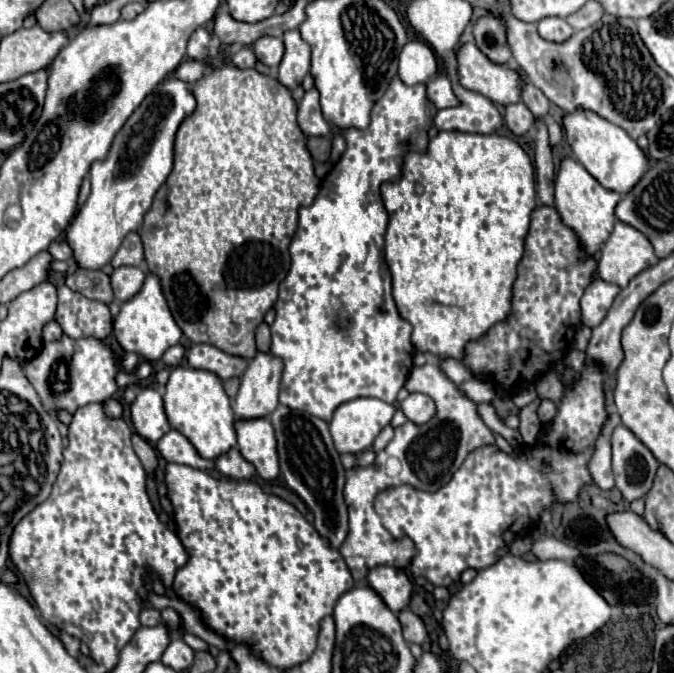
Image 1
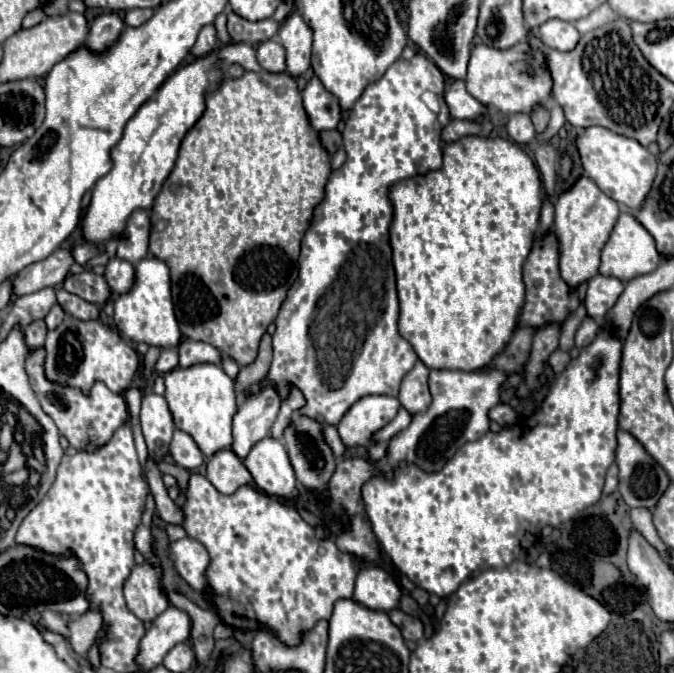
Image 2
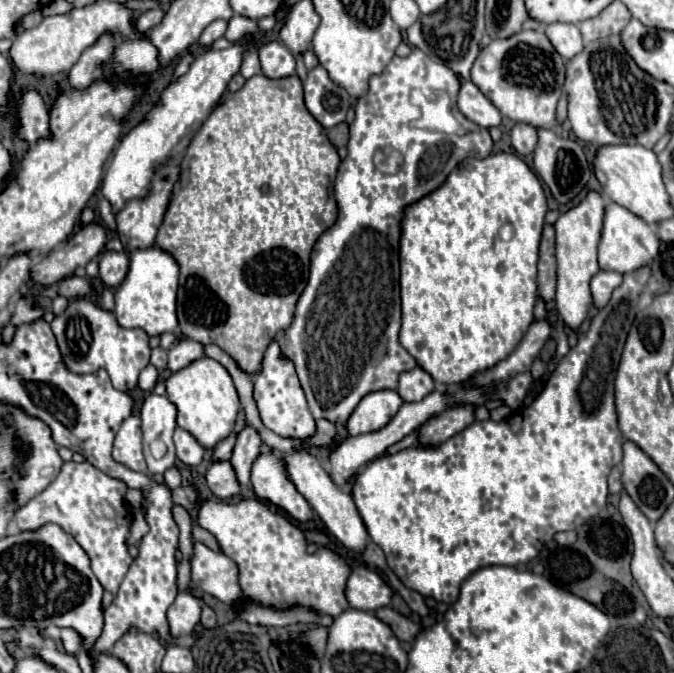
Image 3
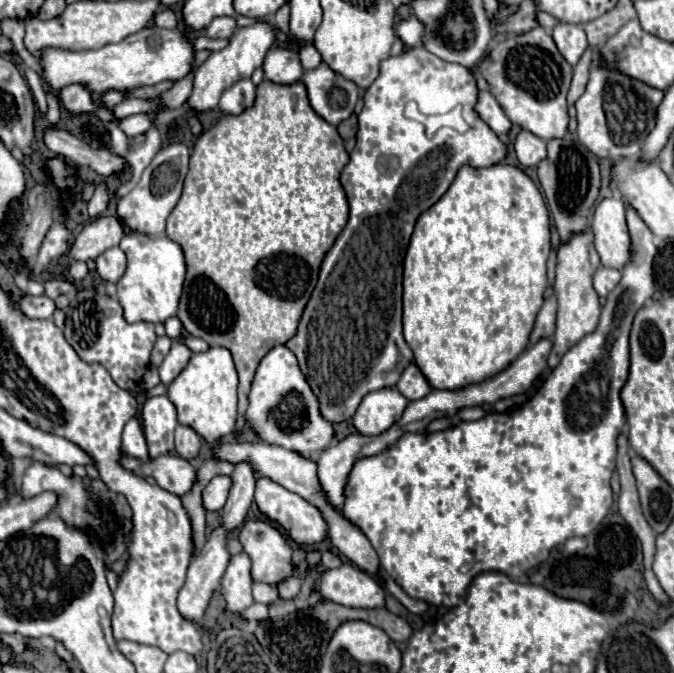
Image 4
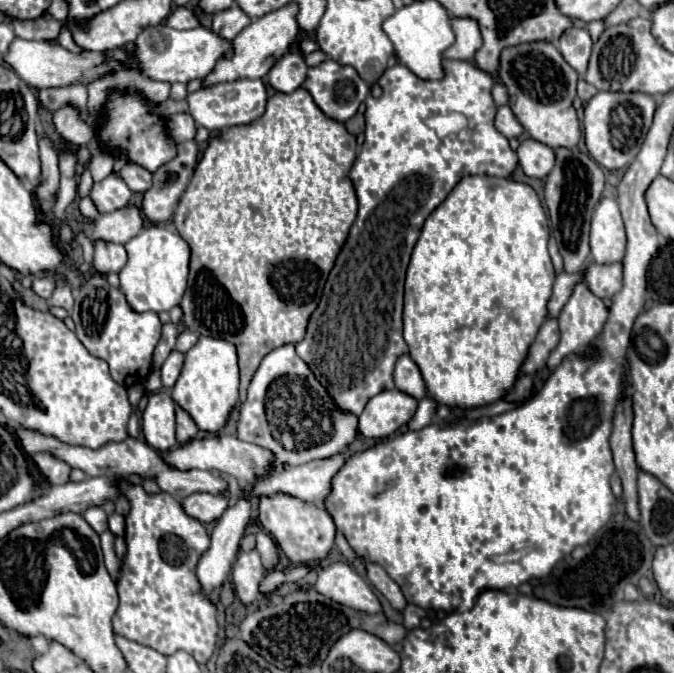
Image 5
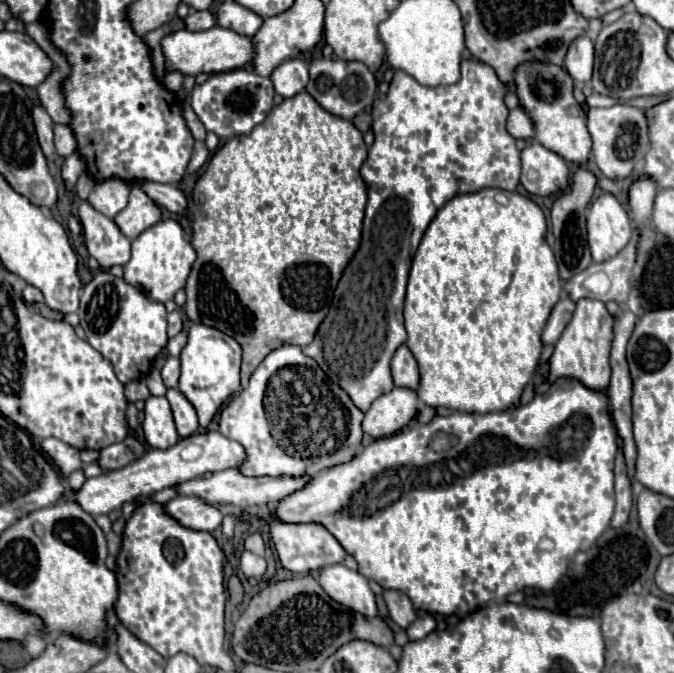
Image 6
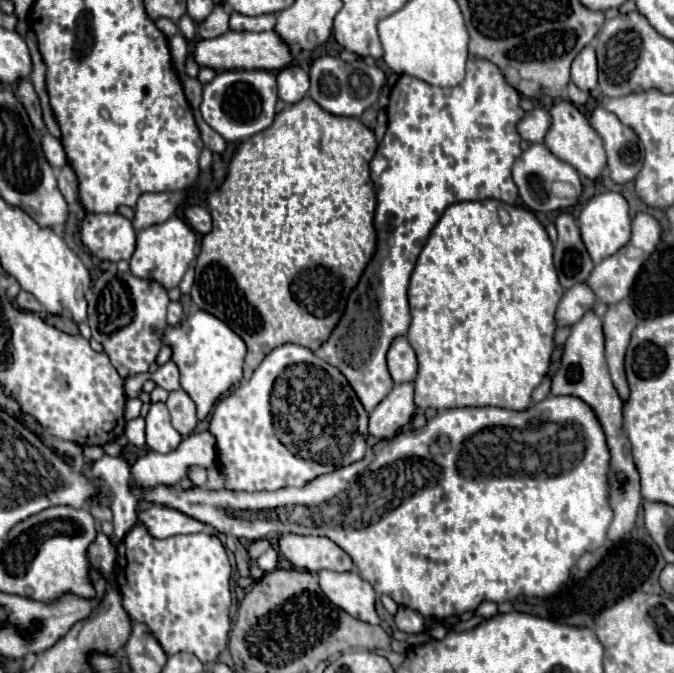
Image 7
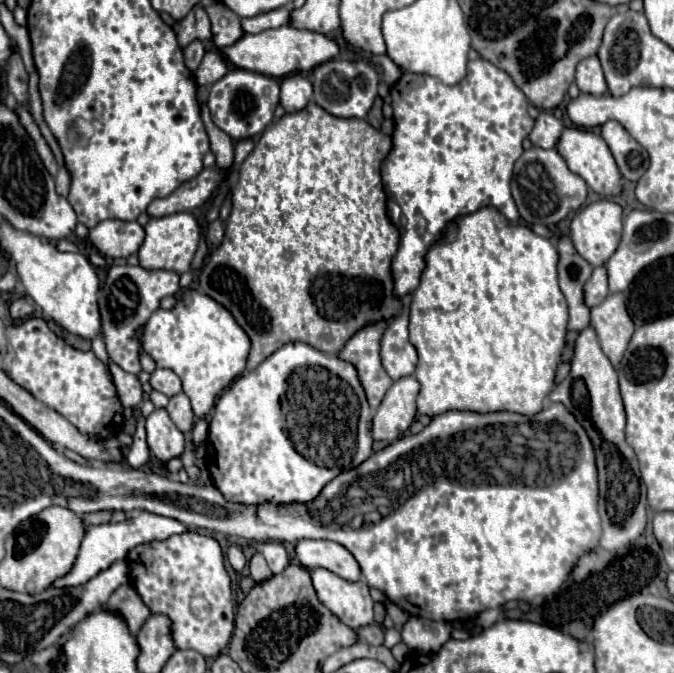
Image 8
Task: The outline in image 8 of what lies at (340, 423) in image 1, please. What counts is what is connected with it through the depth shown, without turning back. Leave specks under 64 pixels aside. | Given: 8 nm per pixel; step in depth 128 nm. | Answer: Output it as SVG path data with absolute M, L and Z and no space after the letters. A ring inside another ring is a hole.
M404 376L392 384L392 388L386 392L380 408L374 414L374 440L394 442L410 428L410 424L416 418L418 394L420 382L414 376Z

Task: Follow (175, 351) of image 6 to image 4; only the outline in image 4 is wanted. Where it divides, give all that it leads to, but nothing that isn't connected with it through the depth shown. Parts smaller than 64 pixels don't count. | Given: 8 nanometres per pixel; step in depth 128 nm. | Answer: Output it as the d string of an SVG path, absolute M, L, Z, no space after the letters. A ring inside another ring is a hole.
M184 336L180 338L182 344L186 344L192 352L204 352L208 348L208 344L202 340L202 338L196 338L196 336Z

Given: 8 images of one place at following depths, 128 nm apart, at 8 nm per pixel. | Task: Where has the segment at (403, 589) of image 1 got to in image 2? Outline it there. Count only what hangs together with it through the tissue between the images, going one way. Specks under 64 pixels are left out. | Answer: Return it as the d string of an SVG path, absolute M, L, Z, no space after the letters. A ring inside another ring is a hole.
M364 566L356 578L354 602L370 610L388 612L398 606L400 586L398 582L380 566Z

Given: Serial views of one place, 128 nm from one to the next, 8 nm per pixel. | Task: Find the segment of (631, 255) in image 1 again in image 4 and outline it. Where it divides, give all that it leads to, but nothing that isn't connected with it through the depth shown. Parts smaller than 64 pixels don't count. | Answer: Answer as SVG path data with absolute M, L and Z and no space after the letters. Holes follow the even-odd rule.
M604 198L594 210L590 228L602 266L620 270L626 260L630 260L630 236L624 220L624 202L618 198Z

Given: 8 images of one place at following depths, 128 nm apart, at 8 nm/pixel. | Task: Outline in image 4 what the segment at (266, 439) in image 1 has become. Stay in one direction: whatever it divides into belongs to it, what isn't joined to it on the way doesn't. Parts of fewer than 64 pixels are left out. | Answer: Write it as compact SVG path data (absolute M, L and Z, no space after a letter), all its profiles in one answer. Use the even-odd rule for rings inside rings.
M258 478L258 482L256 482L256 504L258 504L258 510L268 520L274 520L278 526L282 526L286 530L286 534L300 546L320 544L326 538L326 534L328 534L328 522L324 520L320 508L310 504L302 496L282 488L280 484L274 484L272 480Z

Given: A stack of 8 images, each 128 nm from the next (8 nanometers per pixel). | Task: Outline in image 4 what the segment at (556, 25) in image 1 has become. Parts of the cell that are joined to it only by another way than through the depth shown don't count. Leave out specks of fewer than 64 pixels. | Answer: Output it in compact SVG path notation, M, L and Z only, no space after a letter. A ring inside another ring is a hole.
M558 24L552 32L552 38L554 38L560 54L568 60L568 64L576 66L588 46L584 28L576 26L576 24Z

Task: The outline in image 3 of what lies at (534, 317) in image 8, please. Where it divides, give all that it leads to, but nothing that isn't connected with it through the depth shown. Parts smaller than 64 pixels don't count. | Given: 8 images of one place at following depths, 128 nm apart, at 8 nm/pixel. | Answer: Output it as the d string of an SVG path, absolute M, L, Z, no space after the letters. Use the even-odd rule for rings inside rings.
M490 154L484 160L464 160L456 170L450 172L442 188L432 192L430 196L418 200L406 208L402 220L402 238L400 238L400 294L402 294L402 330L400 342L402 346L416 358L418 366L422 366L438 384L454 386L470 380L474 374L494 368L500 360L508 358L512 350L524 338L528 326L534 322L534 304L538 298L538 256L540 256L540 240L544 230L544 218L548 212L546 196L540 180L528 168L528 164L514 154Z

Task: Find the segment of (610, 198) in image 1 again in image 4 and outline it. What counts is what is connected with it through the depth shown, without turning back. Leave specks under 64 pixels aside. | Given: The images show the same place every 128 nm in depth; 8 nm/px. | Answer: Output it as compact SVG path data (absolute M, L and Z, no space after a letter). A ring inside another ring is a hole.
M584 232L582 236L574 236L570 244L560 244L558 250L558 264L556 264L556 282L554 292L558 298L558 318L556 318L556 332L554 332L554 348L548 358L548 366L556 368L560 358L586 334L592 334L600 320L600 300L596 290L592 288L592 276L600 266L600 258L592 244L592 234Z

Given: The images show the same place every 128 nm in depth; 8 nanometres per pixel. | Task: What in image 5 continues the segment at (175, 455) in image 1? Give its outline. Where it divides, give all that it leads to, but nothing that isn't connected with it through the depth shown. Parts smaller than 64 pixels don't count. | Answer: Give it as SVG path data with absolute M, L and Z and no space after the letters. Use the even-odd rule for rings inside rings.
M176 406L176 438L178 438L178 442L184 444L186 440L192 440L196 434L198 434L198 426L192 420L192 416L184 408Z

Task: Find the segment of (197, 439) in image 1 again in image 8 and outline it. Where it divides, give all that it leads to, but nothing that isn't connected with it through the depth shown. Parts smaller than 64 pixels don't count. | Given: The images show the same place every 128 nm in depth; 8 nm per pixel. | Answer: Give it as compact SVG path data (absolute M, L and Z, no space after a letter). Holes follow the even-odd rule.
M186 288L174 308L158 308L148 318L142 348L152 356L158 368L170 368L182 376L184 394L190 398L194 414L204 418L212 410L218 394L244 372L250 338L222 304L198 290ZM186 384L190 384L190 392L186 392Z

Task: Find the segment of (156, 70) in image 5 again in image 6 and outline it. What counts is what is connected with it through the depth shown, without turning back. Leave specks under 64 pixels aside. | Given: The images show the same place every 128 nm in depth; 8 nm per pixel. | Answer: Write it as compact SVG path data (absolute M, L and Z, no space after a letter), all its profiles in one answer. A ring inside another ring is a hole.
M214 26L210 28L210 32L178 30L178 32L168 34L162 40L162 46L166 54L166 68L180 70L182 74L190 74L190 76L196 76L200 72L218 74L218 72L228 72L234 68L244 68L256 56L256 48L250 36L230 32L228 28L222 28L222 26Z

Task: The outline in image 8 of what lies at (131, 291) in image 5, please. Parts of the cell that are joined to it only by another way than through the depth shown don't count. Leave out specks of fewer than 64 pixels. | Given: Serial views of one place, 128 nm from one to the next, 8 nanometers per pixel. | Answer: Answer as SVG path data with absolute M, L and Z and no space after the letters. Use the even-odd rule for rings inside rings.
M178 212L162 218L152 218L146 226L146 238L144 244L140 246L138 258L144 268L162 268L162 270L174 270L178 274L188 272L192 258L198 248L200 240L200 226L198 220L190 212Z

